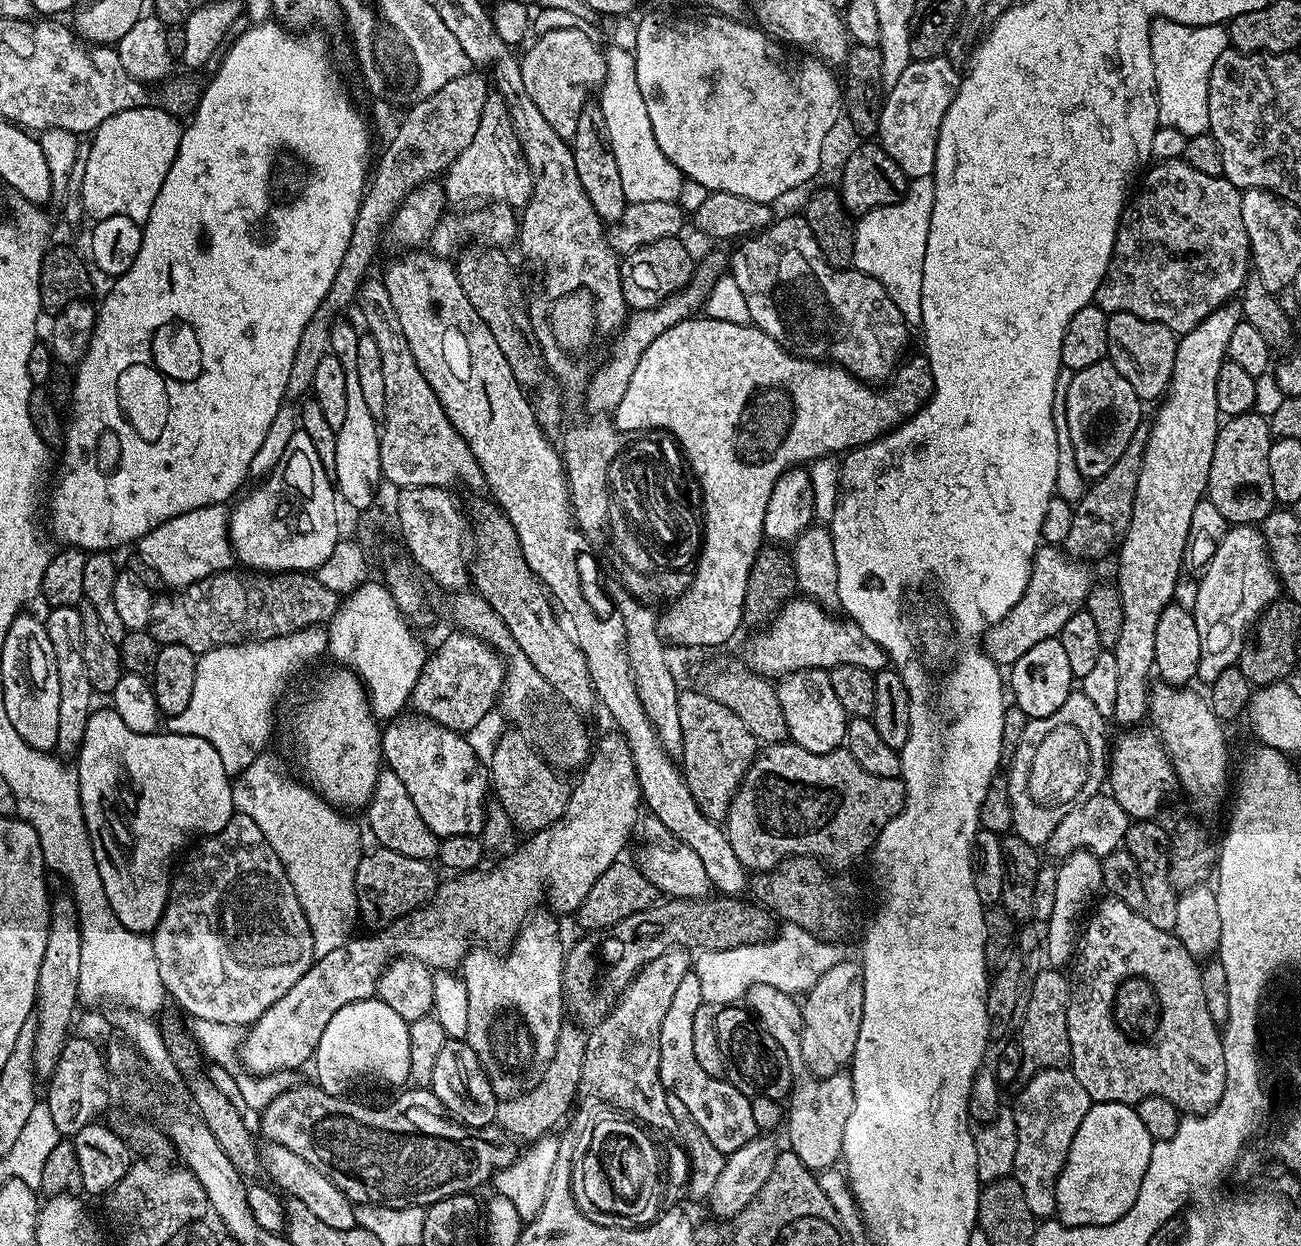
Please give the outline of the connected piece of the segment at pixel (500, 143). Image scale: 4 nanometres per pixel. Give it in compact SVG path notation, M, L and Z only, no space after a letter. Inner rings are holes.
M490 94L485 100L478 130L458 158L448 167L443 179L445 198L449 205L464 204L467 200L506 203L520 210L532 195L532 172L522 155L522 149L514 139L514 124L510 119L508 103L498 94Z

